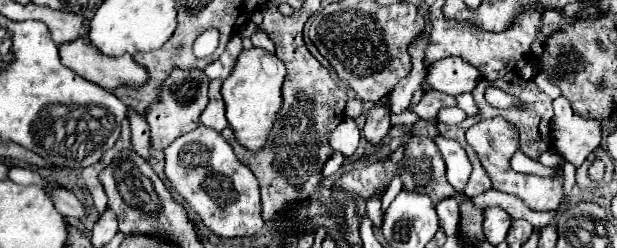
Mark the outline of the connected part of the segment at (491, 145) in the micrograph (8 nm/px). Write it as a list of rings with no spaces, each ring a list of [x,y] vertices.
[[[492,118],[492,120],[480,120],[478,124],[474,124],[472,128],[466,130],[466,142],[474,148],[474,152],[478,154],[482,168],[486,170],[486,174],[492,180],[492,188],[500,190],[500,192],[508,192],[518,196],[520,200],[526,202],[528,208],[532,210],[556,210],[560,206],[560,202],[564,200],[564,180],[562,180],[562,170],[560,166],[556,166],[554,170],[558,170],[556,176],[536,176],[536,174],[520,174],[514,172],[510,168],[510,156],[518,150],[518,132],[516,128],[506,122],[504,118]]]

